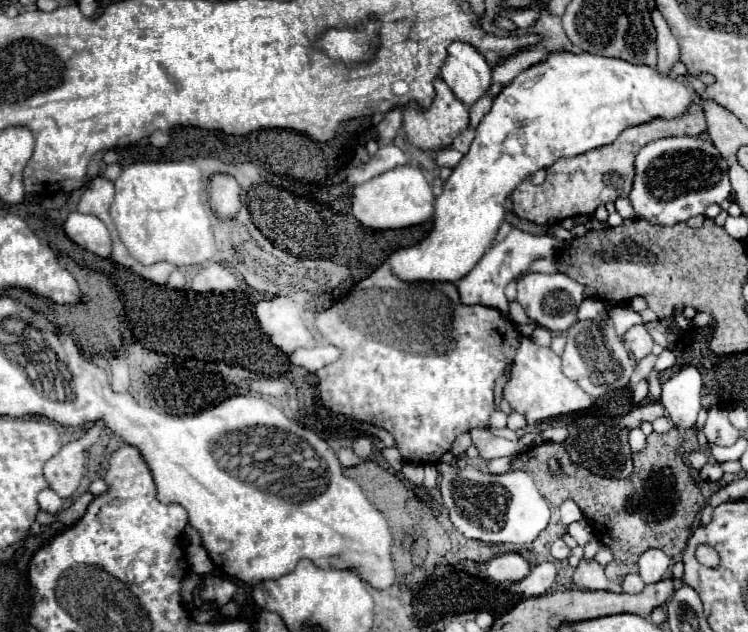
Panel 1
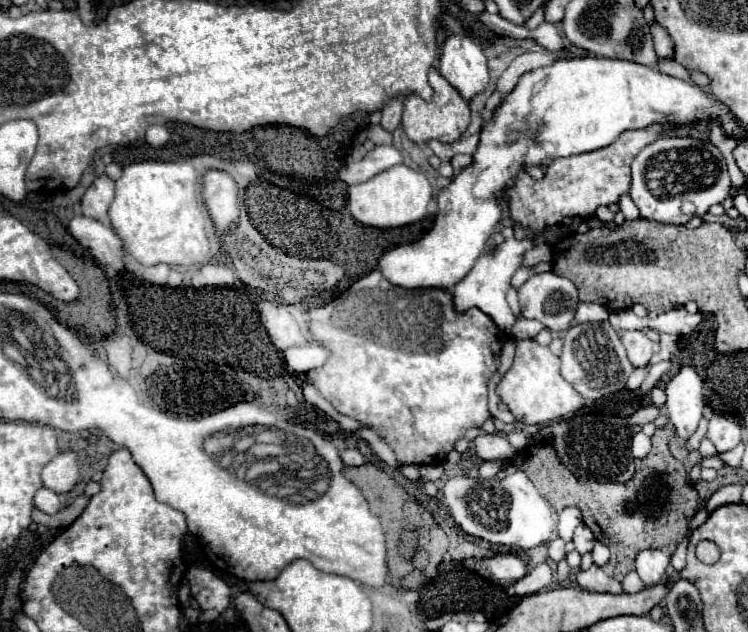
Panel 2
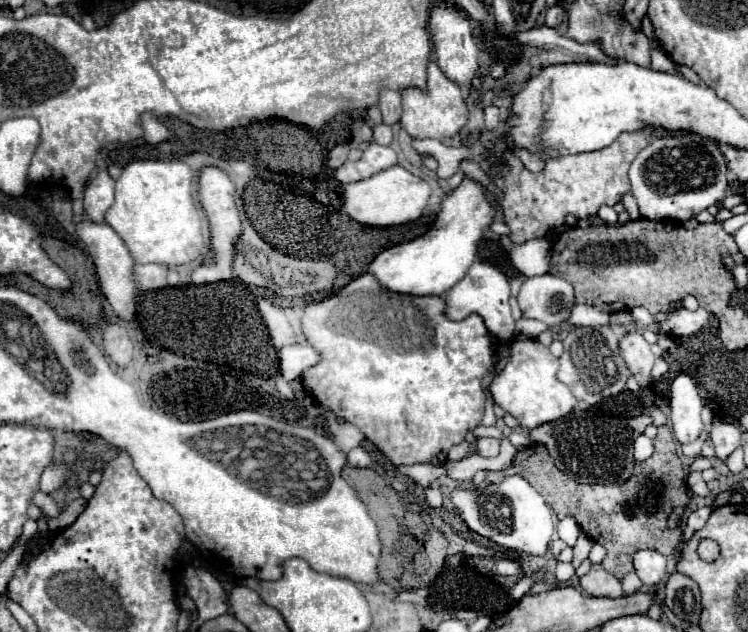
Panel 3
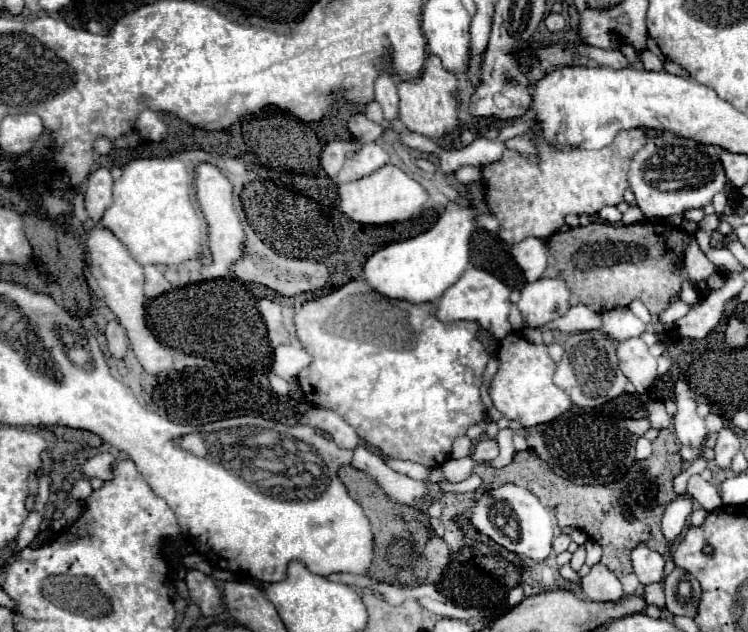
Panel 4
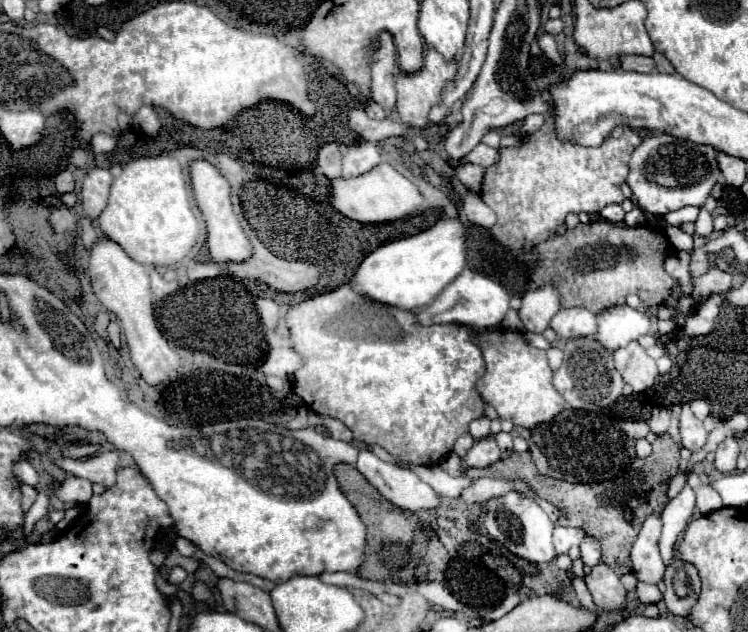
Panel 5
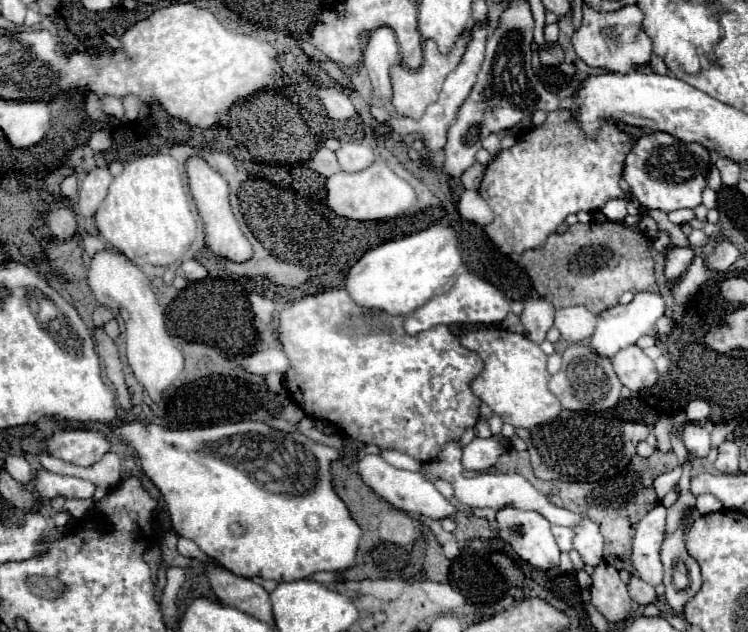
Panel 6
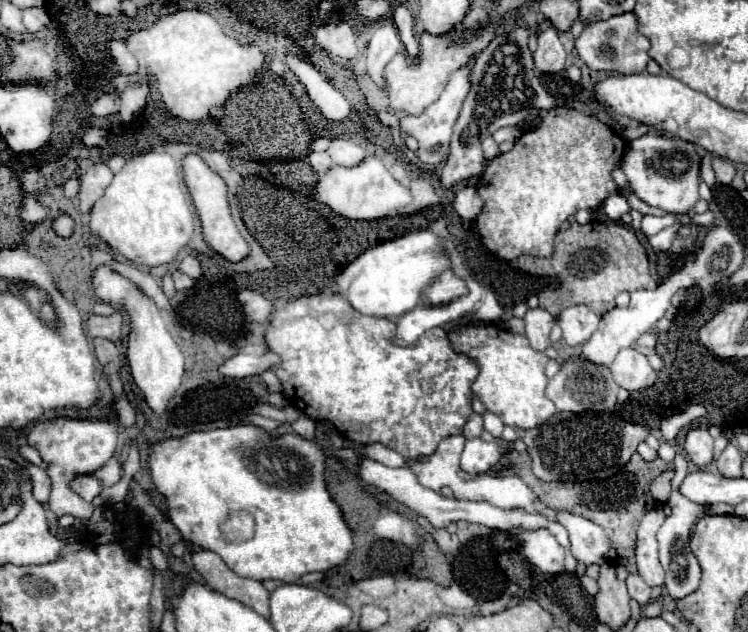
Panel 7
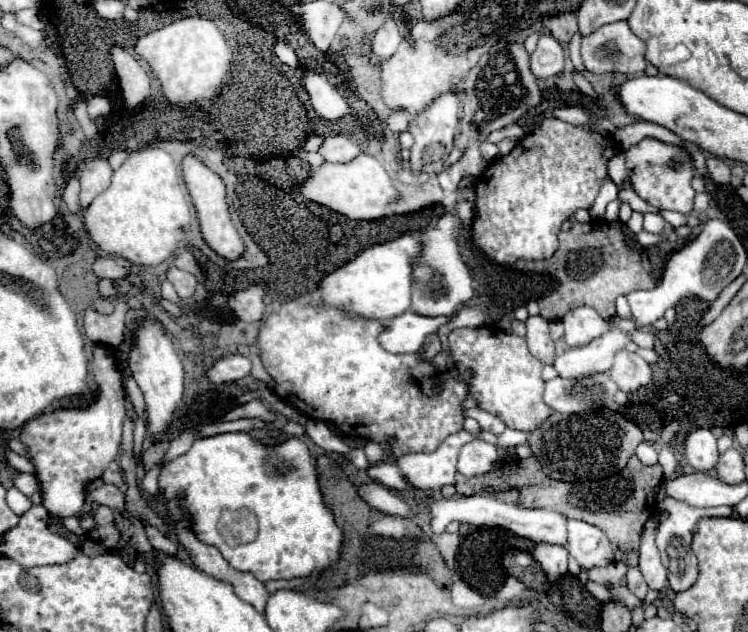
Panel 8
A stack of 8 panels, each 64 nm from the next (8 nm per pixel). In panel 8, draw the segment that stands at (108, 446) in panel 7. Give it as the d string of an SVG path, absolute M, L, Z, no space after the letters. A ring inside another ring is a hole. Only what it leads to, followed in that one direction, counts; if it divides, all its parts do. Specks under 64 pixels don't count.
M96 344L94 348L92 370L100 386L94 404L84 410L72 408L42 414L30 420L20 434L20 440L28 446L32 454L32 464L38 472L38 482L44 492L44 508L60 518L84 516L86 484L102 476L108 464L116 458L122 442L122 420L126 416L122 374L116 366L116 358L108 352L104 344Z

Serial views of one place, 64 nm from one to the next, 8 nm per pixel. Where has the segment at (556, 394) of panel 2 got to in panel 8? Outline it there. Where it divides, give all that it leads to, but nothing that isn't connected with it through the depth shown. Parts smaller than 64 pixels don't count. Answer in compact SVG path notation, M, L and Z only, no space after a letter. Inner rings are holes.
M496 326L458 328L448 336L452 364L456 364L460 376L470 384L470 394L478 400L478 406L514 430L536 430L550 414L552 408L544 404L544 380L542 362L534 358L526 346L526 338L506 334Z

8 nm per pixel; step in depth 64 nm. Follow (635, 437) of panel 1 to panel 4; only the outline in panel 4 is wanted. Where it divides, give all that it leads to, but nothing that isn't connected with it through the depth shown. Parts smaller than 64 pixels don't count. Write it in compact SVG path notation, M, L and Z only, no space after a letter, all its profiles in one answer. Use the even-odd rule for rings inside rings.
M640 436L636 442L636 460L644 460L650 454L652 454L652 444L644 436Z

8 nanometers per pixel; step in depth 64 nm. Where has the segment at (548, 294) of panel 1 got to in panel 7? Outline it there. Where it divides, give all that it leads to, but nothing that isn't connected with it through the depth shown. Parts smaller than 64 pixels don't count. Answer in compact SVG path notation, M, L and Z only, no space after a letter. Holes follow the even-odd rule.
M528 308L526 316L524 316L524 322L526 322L526 338L530 340L532 348L536 350L544 350L546 346L550 346L550 330L552 326L556 324L556 318L544 310L544 308Z

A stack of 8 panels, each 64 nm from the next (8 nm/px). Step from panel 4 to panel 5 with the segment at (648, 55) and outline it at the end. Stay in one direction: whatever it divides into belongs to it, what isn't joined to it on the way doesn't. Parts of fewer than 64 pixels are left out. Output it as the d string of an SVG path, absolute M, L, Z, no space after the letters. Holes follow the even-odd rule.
M620 56L620 68L622 70L634 70L634 72L654 72L656 64L652 56Z

